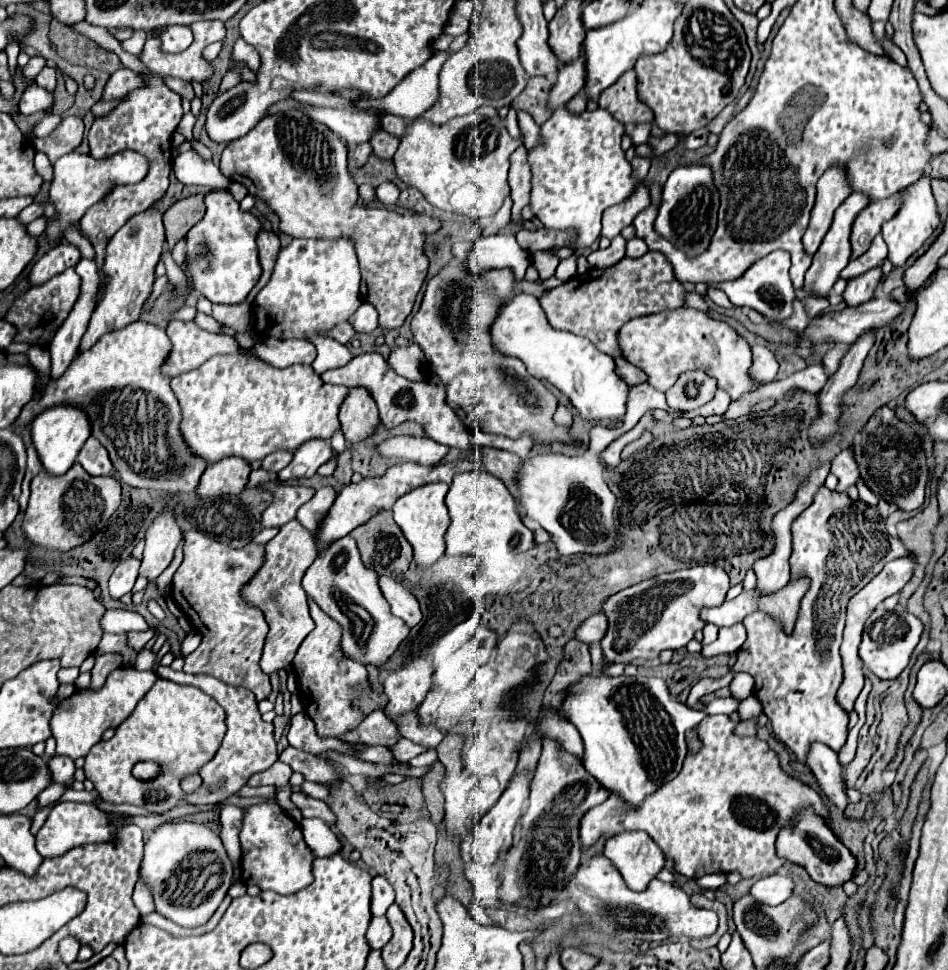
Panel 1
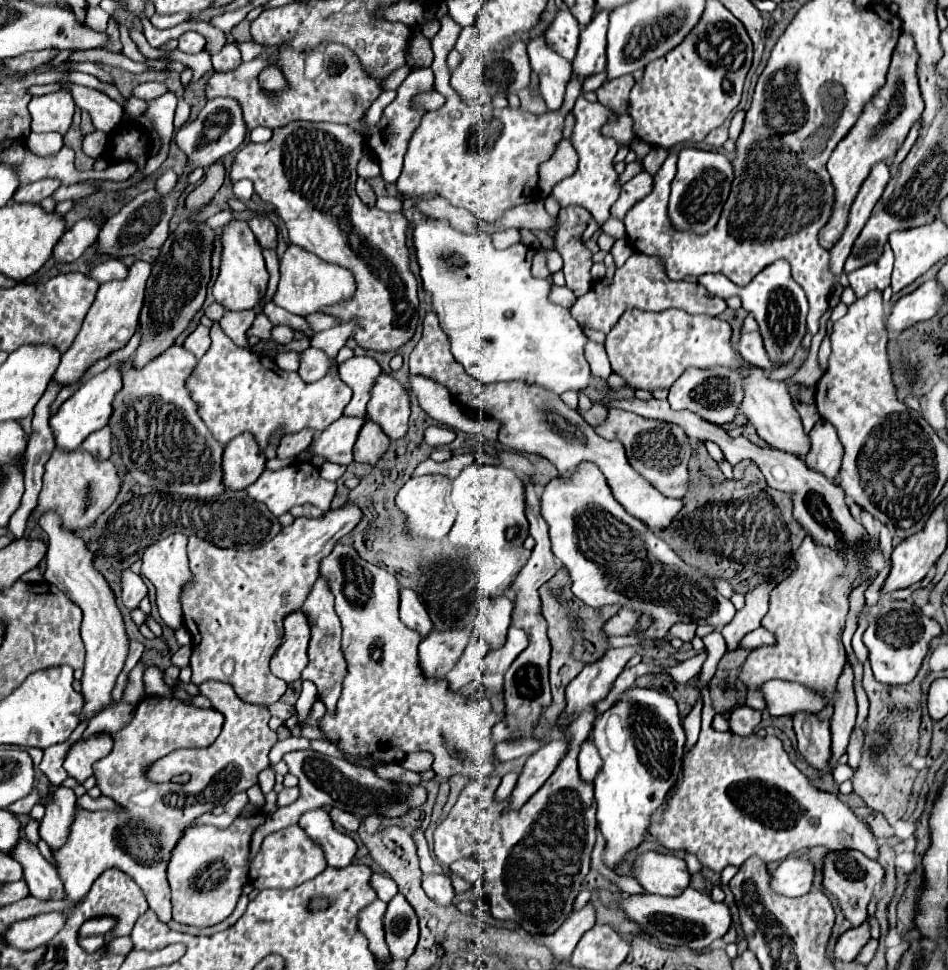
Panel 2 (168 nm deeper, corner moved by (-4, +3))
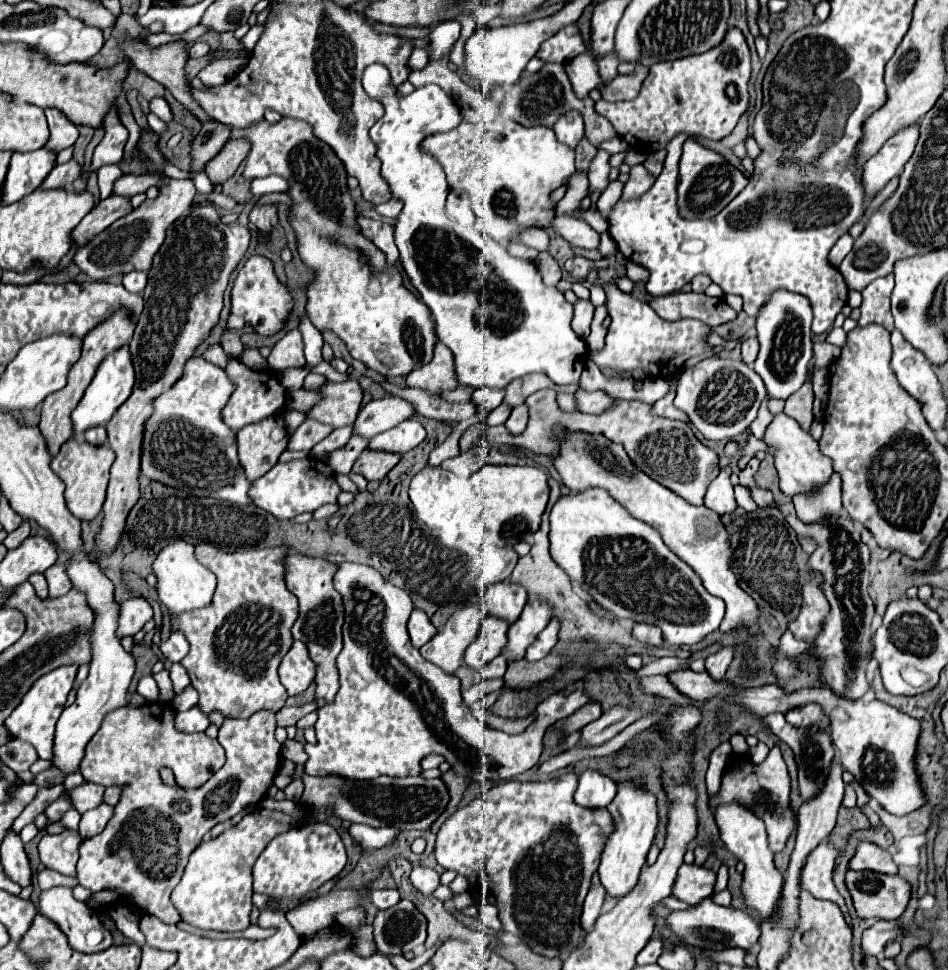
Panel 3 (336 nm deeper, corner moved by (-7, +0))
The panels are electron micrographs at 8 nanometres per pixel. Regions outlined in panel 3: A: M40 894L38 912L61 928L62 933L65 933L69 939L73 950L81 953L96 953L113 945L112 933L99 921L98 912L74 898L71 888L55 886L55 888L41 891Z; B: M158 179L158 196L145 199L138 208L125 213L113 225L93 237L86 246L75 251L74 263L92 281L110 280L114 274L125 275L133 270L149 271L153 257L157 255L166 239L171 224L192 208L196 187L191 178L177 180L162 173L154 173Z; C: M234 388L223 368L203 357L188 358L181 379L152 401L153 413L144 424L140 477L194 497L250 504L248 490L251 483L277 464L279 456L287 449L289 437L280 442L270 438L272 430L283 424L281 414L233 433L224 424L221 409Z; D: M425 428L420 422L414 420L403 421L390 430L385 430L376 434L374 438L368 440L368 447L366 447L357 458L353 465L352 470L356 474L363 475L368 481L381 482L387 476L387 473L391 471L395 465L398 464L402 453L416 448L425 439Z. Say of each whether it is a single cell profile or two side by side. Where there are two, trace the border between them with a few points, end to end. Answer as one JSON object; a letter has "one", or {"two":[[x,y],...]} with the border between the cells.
{"A":"one","B":"one","C":{"two":[[236,433],[237,459],[246,479],[250,483]]},"D":{"two":[[367,447],[371,450],[392,451],[400,455]]}}

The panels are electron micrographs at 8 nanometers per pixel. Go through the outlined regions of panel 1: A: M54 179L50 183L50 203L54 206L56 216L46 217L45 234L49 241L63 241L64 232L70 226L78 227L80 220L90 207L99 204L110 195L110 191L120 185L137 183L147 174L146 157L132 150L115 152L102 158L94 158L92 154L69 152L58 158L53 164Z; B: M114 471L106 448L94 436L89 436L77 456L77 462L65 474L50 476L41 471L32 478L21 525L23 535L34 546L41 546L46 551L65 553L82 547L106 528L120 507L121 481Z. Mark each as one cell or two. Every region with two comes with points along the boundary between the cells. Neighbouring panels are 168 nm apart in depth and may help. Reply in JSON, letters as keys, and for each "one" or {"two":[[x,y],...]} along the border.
{"A":"one","B":{"two":[[77,460],[91,475],[113,474]]}}

